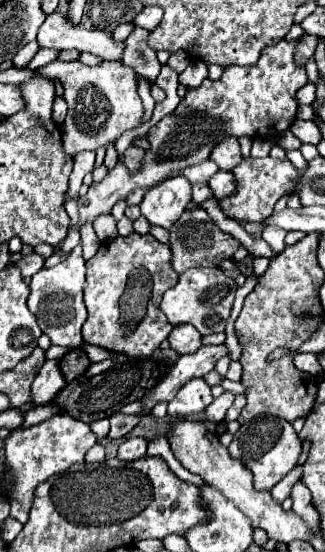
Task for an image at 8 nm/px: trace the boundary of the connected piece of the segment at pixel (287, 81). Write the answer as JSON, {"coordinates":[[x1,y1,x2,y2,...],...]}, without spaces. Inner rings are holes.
{"coordinates":[[280,41,272,47,266,47,258,59,256,65,252,67,238,67,238,65,232,65,232,67,226,67,224,73,222,73,222,79,220,81,210,81,210,79,204,79,204,83,198,87,198,89,190,89,186,93,186,97,180,101,180,105,176,107,176,111,172,111,170,115,166,115,164,119,160,119,148,133,150,133,150,151,146,151,146,157,144,157,144,167,142,171,138,171,136,175,130,175,128,169,124,165,116,165,114,171,110,171,106,175,106,179,98,185,92,185,90,191,78,199,78,207,80,207,80,223,86,223,86,221,94,221,98,215,102,213,110,213,114,203,120,199,120,197,126,197,130,191,138,189,138,187,152,187,156,185,158,181,166,179,168,175,174,175,176,171,188,167,188,165,198,165,202,161,206,161,210,157,210,151,212,147,224,139,226,135,230,137,242,137,242,135,248,135,248,137,280,137,284,131,288,131,288,127,292,125,292,121,296,119,296,109,298,109,298,103,296,103,296,91,308,83,306,79,306,71,304,67,298,67,292,59,292,51,296,49,296,43,298,41]]}

